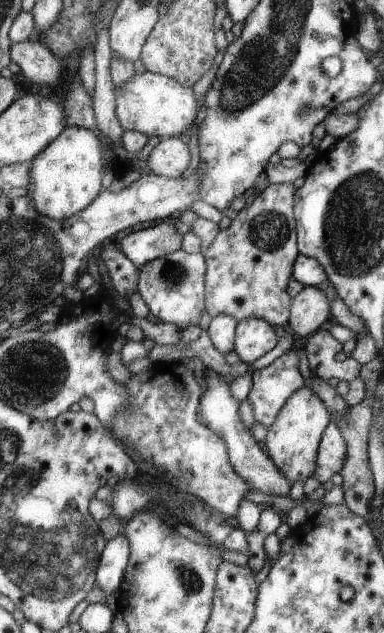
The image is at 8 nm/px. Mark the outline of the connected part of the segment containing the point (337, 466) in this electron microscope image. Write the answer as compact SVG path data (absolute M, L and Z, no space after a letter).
M334 421L329 424L323 436L317 458L317 471L313 474L319 483L325 484L335 474L342 473L347 464L349 444L343 430Z

